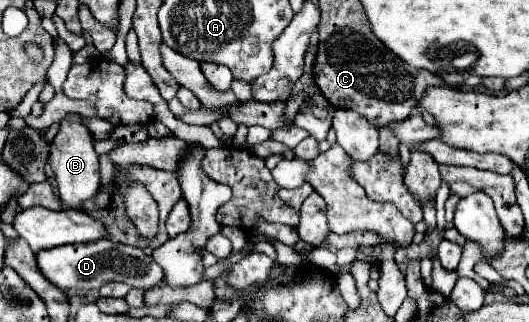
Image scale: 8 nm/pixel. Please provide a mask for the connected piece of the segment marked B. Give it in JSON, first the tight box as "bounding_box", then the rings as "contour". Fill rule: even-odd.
{"bounding_box":[51,115,99,209],"contour":[[[77,115],[63,119],[57,135],[51,141],[51,167],[57,181],[57,195],[63,205],[81,209],[81,205],[87,199],[93,199],[95,191],[99,191],[99,157],[93,151],[91,131],[81,125]]]}

